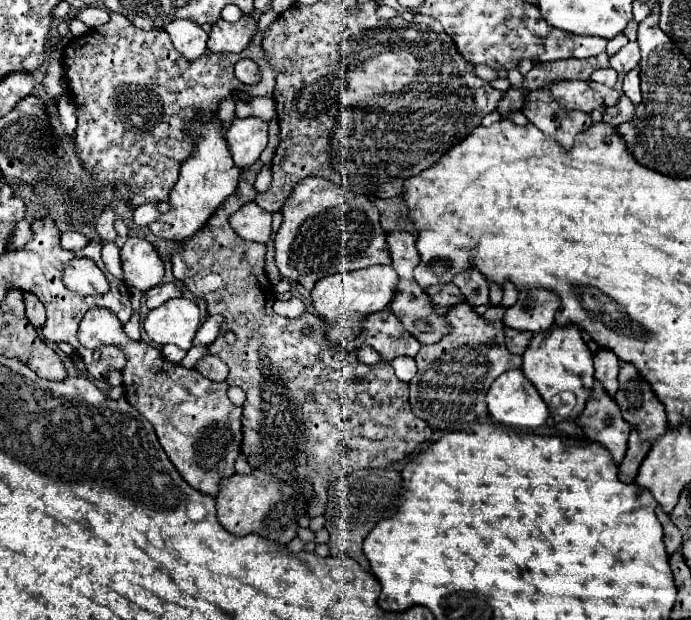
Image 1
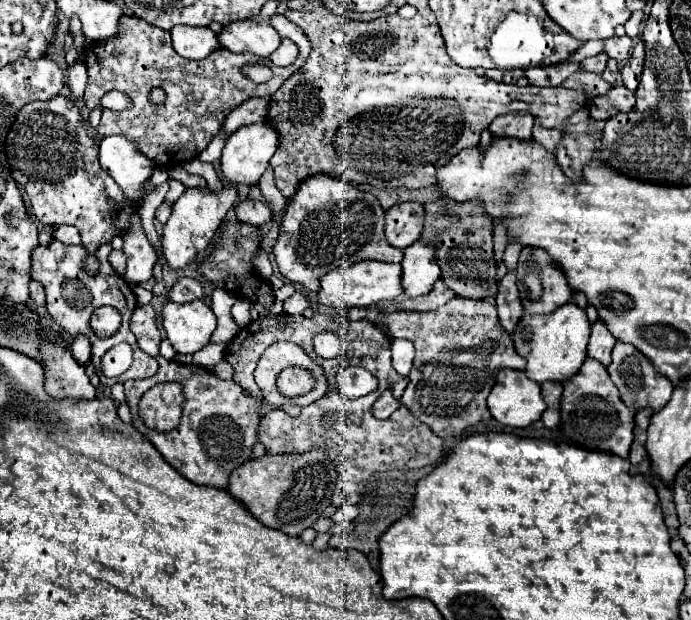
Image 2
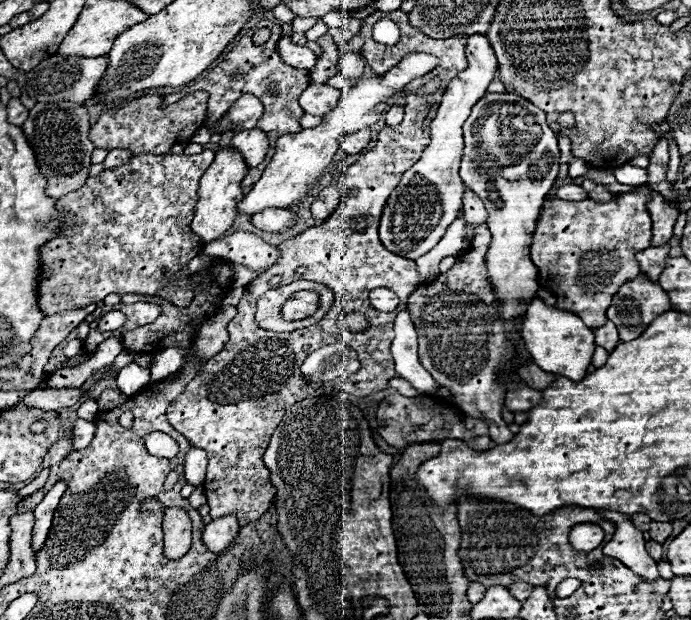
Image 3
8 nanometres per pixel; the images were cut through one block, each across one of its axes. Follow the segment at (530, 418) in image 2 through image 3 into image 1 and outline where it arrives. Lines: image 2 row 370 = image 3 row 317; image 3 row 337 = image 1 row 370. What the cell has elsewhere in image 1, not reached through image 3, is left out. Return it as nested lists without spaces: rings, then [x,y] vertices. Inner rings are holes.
[[[508,370],[500,378],[496,378],[486,394],[486,404],[490,416],[514,430],[534,430],[542,426],[548,420],[548,406],[542,400],[542,396],[536,392],[536,388],[528,382],[528,378],[522,376],[520,370]]]

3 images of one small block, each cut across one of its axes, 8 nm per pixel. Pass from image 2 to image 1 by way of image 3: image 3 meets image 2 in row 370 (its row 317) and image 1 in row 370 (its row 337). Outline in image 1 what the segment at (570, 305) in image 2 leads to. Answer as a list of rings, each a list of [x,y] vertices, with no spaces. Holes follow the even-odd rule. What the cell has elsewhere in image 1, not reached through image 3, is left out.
[[[576,324],[566,326],[552,326],[552,330],[536,332],[530,338],[530,344],[524,352],[524,364],[522,364],[524,376],[536,386],[540,396],[549,403],[553,414],[568,418],[574,418],[574,414],[580,414],[594,382],[594,366],[592,366],[592,352],[588,350],[582,332]]]

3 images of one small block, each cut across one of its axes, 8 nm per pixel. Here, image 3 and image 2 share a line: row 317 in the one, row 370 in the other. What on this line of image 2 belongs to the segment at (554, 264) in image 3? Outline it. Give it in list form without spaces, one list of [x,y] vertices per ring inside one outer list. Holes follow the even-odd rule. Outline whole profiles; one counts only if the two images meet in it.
[[[586,358],[580,372],[576,372],[572,378],[564,380],[564,394],[562,394],[562,408],[560,408],[560,430],[568,438],[568,442],[598,450],[616,454],[620,458],[628,458],[630,444],[632,444],[632,432],[634,432],[634,408],[628,408],[620,400],[618,388],[612,384],[606,368],[596,362],[594,358]]]

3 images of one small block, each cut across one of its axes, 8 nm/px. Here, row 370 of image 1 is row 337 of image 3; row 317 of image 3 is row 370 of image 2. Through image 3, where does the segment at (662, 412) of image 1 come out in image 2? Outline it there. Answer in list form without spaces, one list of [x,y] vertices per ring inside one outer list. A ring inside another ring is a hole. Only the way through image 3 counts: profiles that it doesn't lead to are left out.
[[[618,342],[614,346],[612,362],[608,364],[606,370],[608,370],[610,378],[612,378],[612,382],[616,384],[616,388],[620,390],[622,400],[626,404],[630,404],[634,410],[640,410],[640,408],[648,406],[648,408],[652,408],[656,412],[670,400],[670,396],[674,392],[672,382],[666,376],[662,376],[654,368],[654,364],[648,358],[644,358],[644,354],[638,348],[634,348],[632,344],[626,344],[626,342]]]

